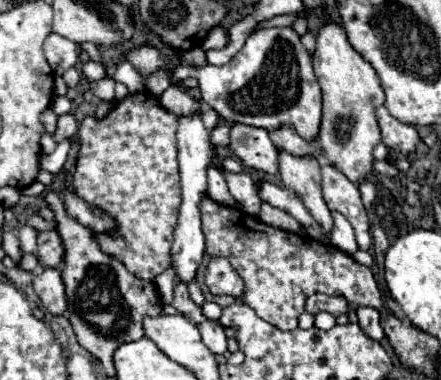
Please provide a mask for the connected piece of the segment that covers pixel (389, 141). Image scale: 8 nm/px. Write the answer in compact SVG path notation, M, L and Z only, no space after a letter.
M378 106L376 108L376 116L378 116L378 124L382 130L382 142L396 154L408 156L410 152L414 152L420 136L416 132L414 126L404 124L400 120L396 120L394 116L390 116L390 112L386 110L386 106Z

